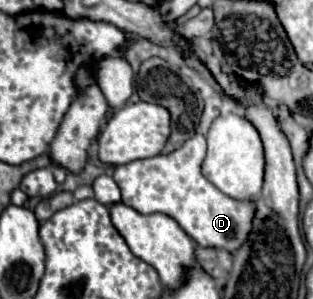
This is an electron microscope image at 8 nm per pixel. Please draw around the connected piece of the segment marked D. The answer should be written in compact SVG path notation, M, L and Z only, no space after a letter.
M194 134L170 154L158 154L116 166L114 180L122 190L122 202L136 212L162 212L174 218L180 228L200 246L226 248L228 252L234 252L242 246L242 240L246 240L246 232L250 232L250 216L254 216L254 204L234 200L214 188L200 172L204 156L206 138L202 134Z

